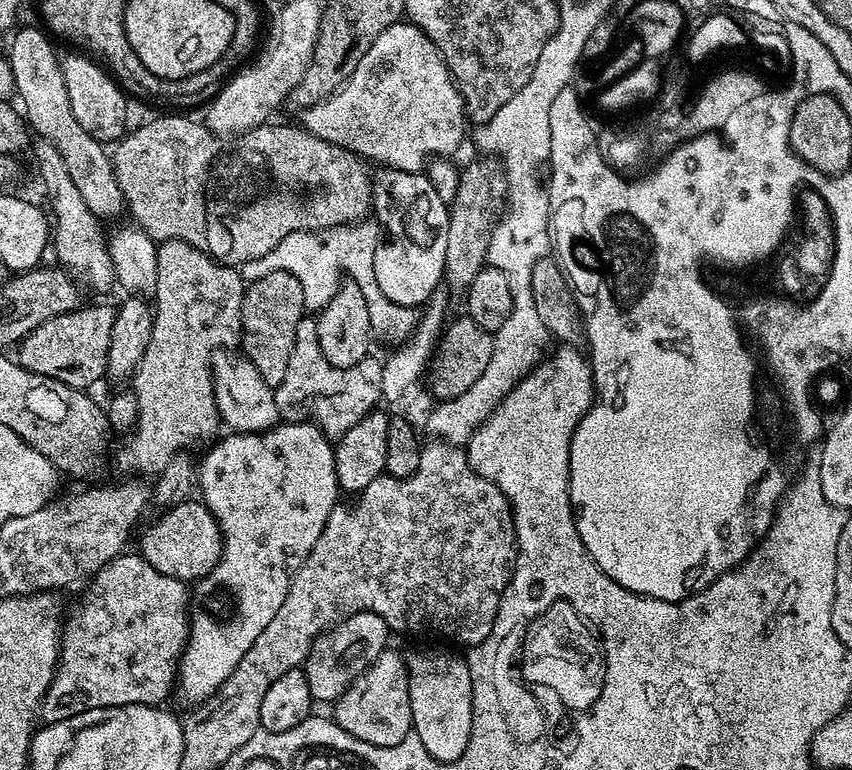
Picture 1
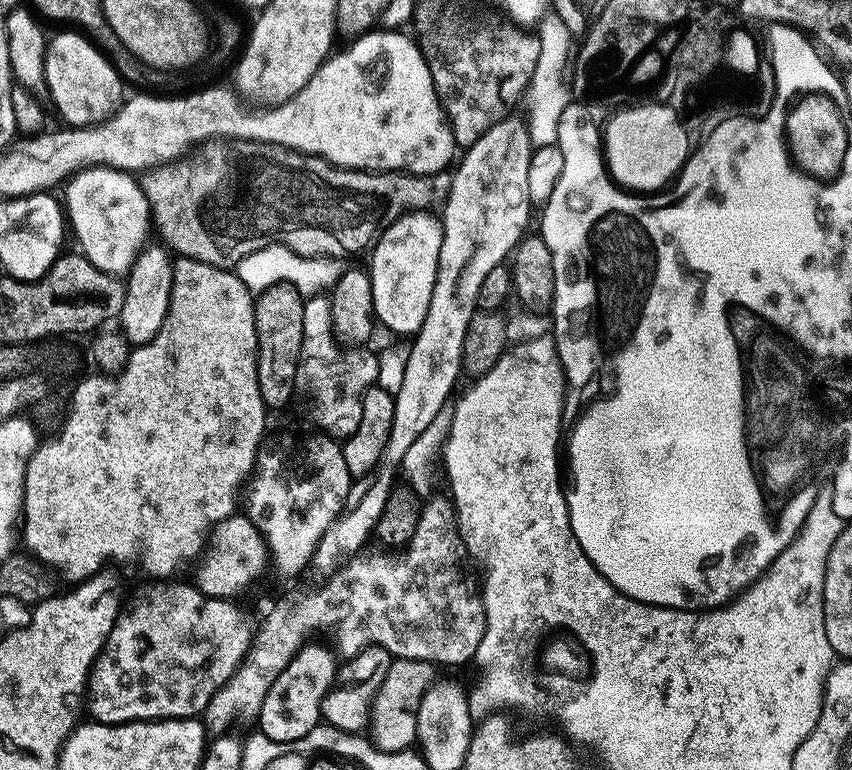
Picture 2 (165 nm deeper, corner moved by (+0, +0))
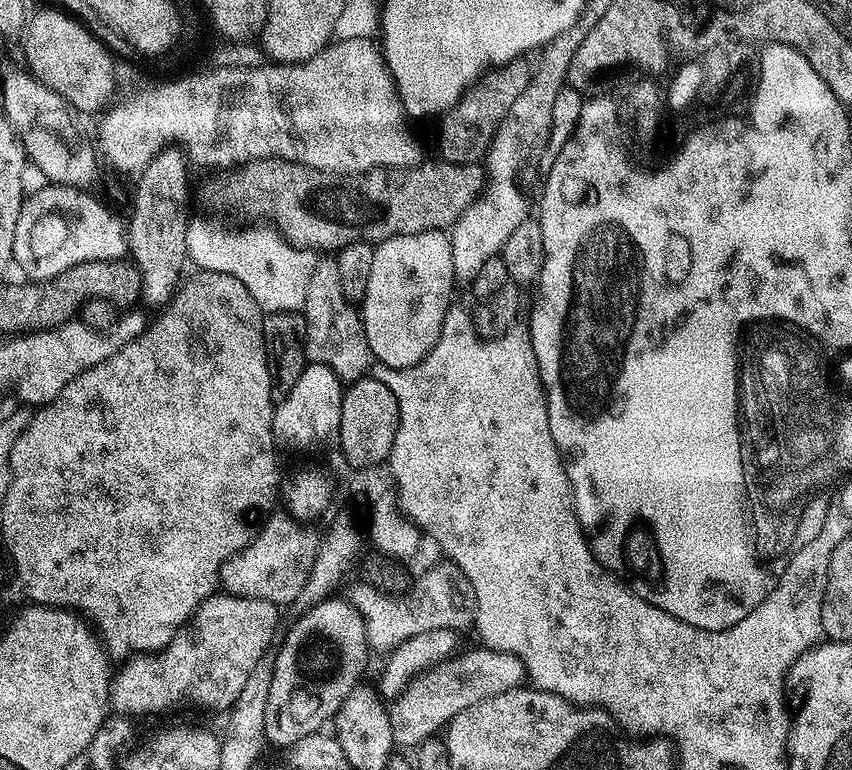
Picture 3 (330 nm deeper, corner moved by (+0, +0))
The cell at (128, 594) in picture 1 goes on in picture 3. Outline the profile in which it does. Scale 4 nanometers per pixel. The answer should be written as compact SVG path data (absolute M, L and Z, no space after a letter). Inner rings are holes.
M213 594L208 597L207 600L202 601L196 608L196 612L193 614L189 623L184 627L176 631L174 639L168 643L165 648L161 648L159 652L155 654L136 654L131 658L123 661L124 666L121 668L120 673L115 673L114 679L110 684L110 704L117 713L140 714L142 712L156 712L159 708L168 708L171 704L176 704L179 700L193 700L196 704L217 704L218 707L224 708L223 710L231 709L232 705L236 702L236 696L242 694L242 686L246 686L246 678L250 678L250 674L254 670L254 666L258 666L258 662L265 659L268 647L273 647L274 641L277 639L276 627L280 624L280 612L281 609L277 605L266 602L262 598L246 598L245 596L229 596L227 594Z

